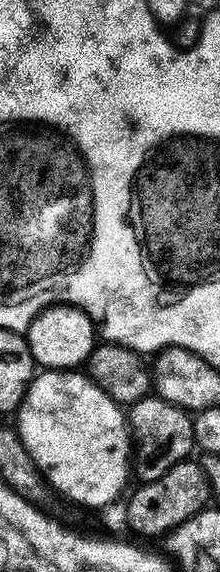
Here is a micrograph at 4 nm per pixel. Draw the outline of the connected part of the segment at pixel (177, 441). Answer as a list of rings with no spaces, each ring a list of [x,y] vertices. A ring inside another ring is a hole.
[[[149,395],[141,401],[135,401],[127,410],[126,416],[134,436],[134,473],[135,476],[140,476],[141,482],[158,479],[166,475],[170,467],[193,456],[196,436],[189,410],[179,409],[177,405],[158,395]]]

